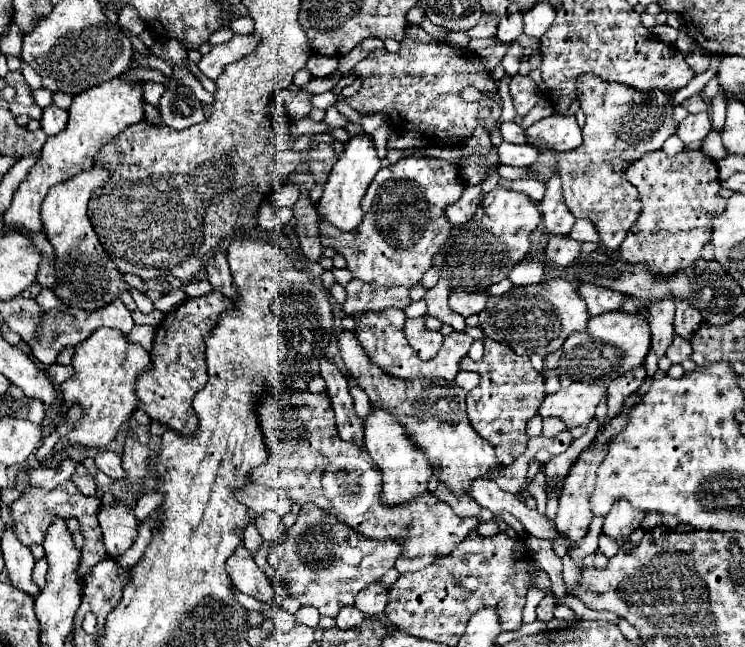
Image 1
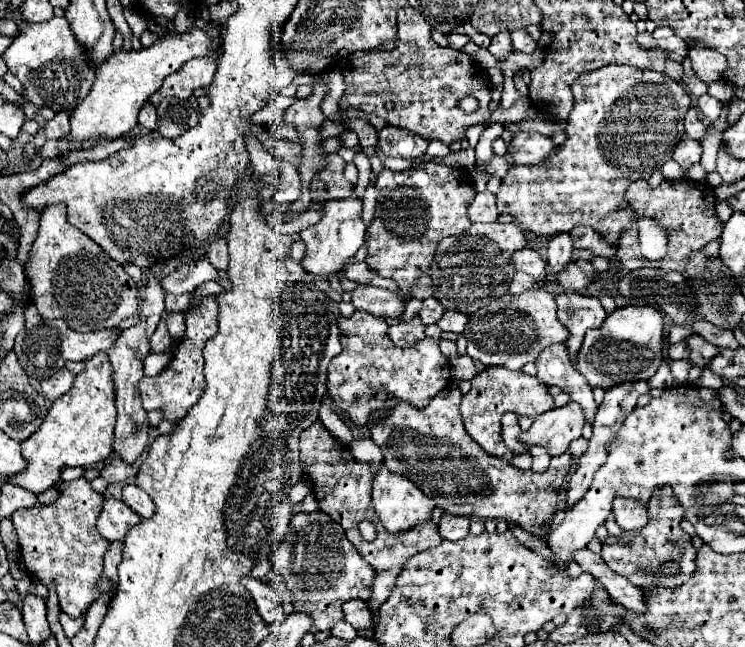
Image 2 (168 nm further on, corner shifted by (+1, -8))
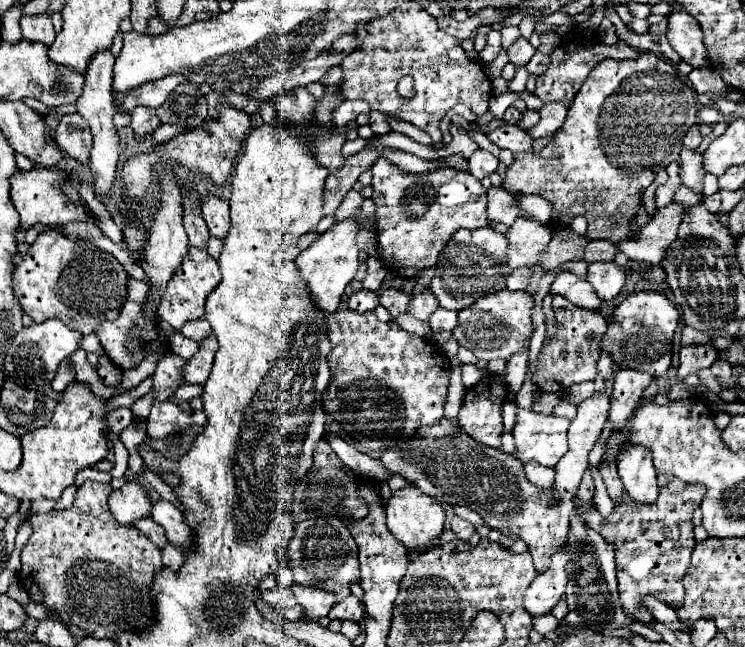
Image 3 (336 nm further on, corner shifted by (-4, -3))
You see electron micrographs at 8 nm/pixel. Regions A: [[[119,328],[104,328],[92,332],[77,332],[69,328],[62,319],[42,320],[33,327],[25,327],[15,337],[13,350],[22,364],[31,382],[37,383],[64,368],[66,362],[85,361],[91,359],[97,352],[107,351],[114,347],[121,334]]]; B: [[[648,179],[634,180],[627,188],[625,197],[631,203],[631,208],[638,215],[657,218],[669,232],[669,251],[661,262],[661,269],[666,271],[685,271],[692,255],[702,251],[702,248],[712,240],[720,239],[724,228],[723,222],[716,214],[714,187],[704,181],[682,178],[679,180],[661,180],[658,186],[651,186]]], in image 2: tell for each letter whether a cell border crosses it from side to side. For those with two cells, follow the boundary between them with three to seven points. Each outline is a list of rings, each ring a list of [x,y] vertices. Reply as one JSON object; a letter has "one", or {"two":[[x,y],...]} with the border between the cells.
{"A":"one","B":"one"}

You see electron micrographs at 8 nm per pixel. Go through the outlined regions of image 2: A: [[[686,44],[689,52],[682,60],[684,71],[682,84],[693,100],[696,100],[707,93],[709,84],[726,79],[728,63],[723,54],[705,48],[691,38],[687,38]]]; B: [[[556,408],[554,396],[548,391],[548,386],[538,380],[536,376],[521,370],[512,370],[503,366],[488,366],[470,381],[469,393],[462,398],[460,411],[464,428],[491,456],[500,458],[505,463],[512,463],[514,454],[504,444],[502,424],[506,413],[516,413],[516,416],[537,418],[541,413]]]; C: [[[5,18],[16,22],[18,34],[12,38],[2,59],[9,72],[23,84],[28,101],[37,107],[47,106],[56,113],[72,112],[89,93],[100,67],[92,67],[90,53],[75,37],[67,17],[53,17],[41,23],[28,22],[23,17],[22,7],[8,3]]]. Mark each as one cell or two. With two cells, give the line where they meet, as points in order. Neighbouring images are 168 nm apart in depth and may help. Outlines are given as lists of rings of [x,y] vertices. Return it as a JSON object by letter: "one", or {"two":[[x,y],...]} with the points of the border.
{"A":{"two":[[686,57],[690,61],[692,70],[707,85]]},"B":"one","C":"one"}

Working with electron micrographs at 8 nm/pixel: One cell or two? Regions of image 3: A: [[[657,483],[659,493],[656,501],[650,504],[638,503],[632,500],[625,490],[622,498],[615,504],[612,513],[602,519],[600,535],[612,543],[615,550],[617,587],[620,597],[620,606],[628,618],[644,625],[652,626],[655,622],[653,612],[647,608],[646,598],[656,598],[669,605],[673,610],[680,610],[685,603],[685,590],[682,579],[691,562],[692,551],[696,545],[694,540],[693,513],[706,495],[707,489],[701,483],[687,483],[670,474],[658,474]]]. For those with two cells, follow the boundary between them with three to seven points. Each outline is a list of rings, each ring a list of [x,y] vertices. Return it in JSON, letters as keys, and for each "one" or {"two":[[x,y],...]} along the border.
{"A":"one"}

